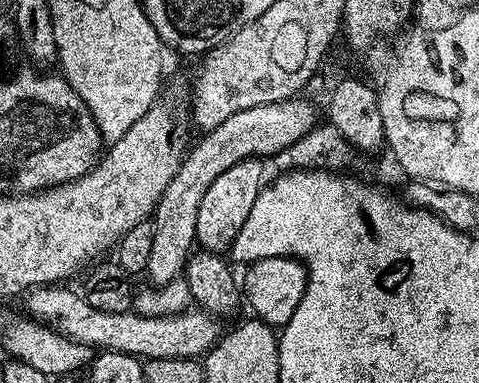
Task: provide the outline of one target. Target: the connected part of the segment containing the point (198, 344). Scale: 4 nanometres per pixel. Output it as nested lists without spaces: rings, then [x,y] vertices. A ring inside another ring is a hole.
[[[48,284],[32,289],[26,295],[26,313],[35,321],[53,328],[74,342],[80,342],[100,351],[116,350],[131,354],[140,360],[149,358],[194,358],[206,355],[219,341],[221,329],[214,317],[205,310],[188,308],[167,317],[153,318],[136,312],[101,312],[89,304],[82,293],[74,294],[63,284]]]

